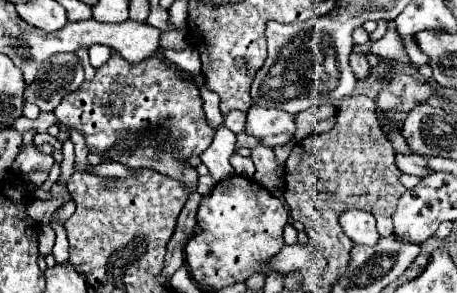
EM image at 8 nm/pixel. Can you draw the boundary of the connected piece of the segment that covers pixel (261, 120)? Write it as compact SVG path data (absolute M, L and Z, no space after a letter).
M253 106L247 112L247 122L245 122L245 134L253 138L267 138L275 134L295 134L295 116L285 114L283 110L277 108L261 108Z

